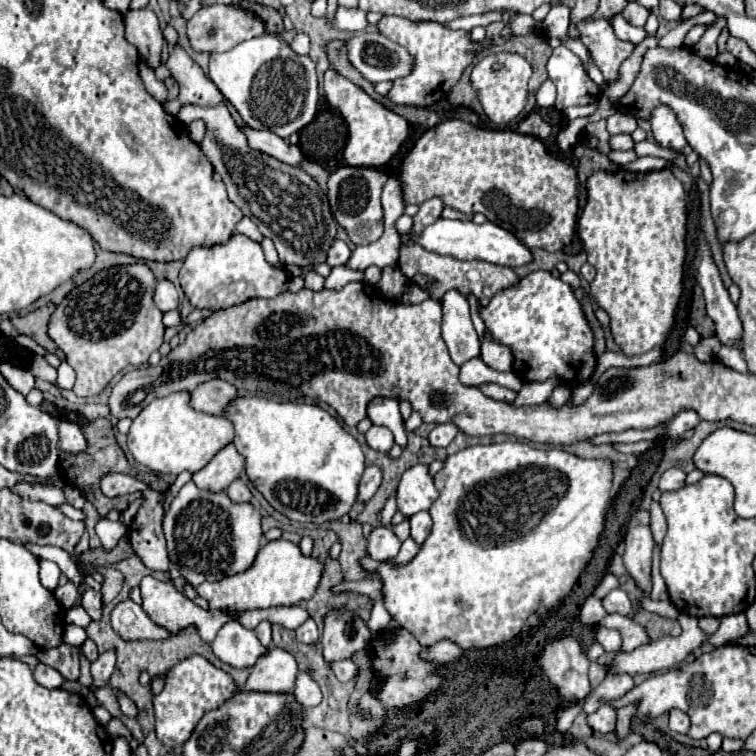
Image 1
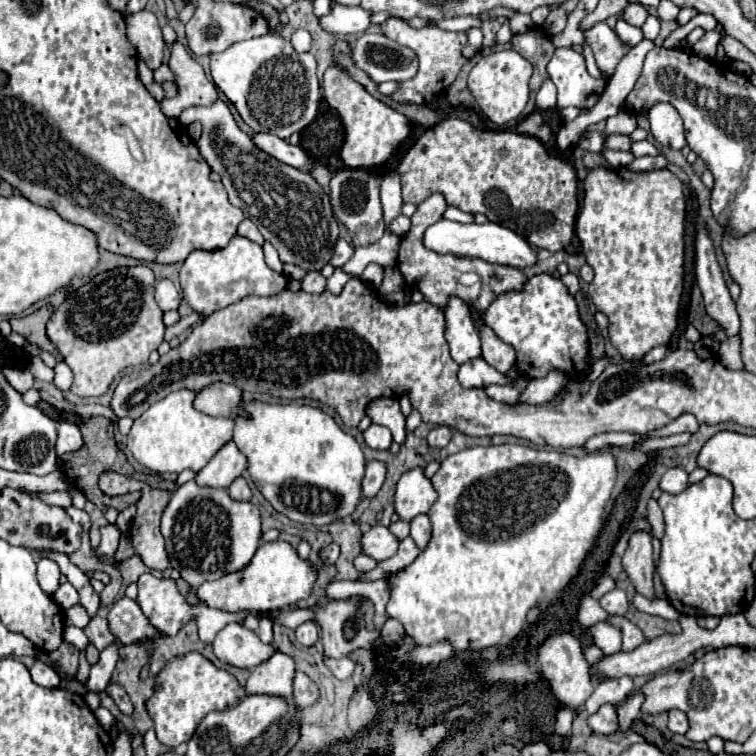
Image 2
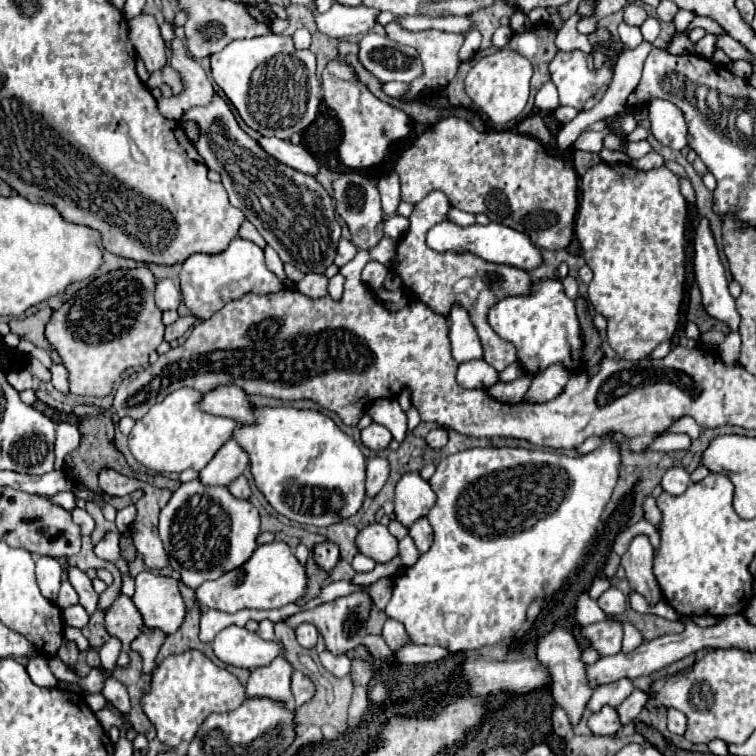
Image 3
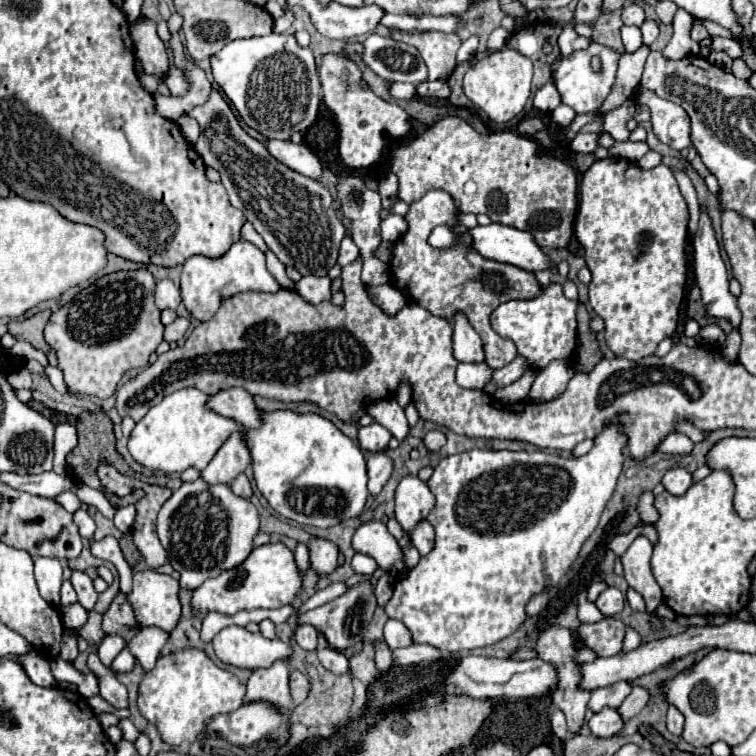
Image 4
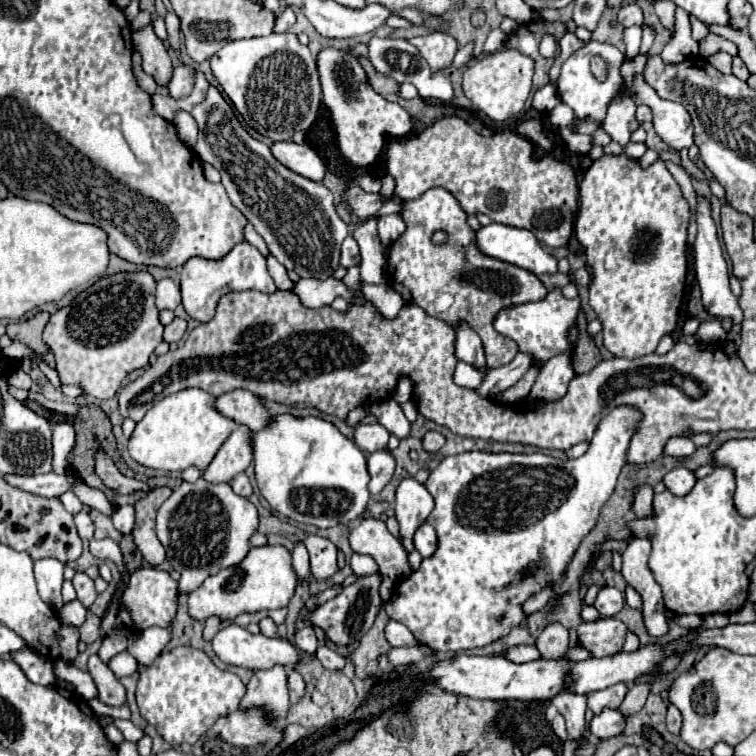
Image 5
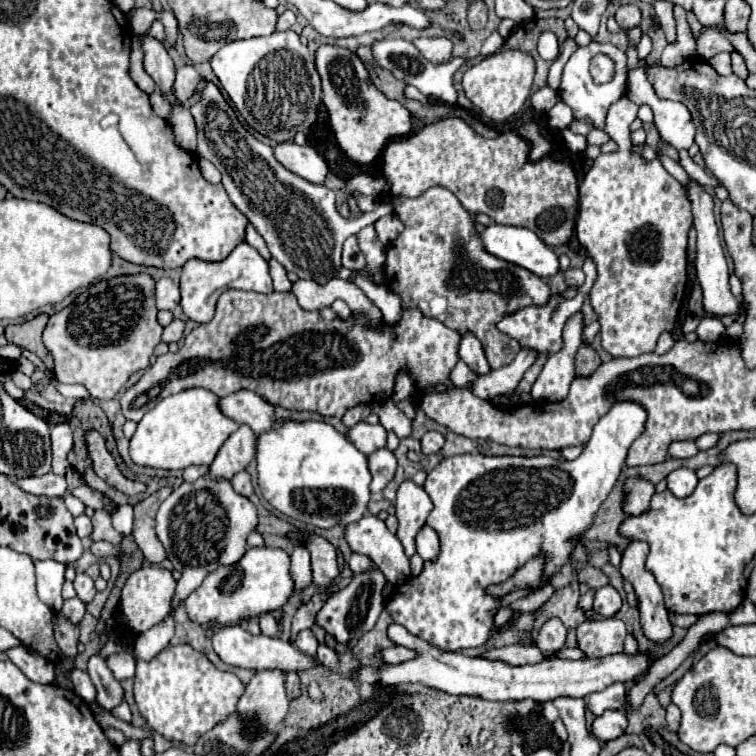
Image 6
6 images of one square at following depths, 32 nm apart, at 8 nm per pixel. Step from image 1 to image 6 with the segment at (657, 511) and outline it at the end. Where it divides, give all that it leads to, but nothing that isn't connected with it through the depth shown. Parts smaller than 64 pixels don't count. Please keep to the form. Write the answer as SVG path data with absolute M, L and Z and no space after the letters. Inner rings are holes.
M630 476L624 480L622 494L624 494L622 510L626 514L642 514L650 506L650 498L654 494L654 484L642 476Z

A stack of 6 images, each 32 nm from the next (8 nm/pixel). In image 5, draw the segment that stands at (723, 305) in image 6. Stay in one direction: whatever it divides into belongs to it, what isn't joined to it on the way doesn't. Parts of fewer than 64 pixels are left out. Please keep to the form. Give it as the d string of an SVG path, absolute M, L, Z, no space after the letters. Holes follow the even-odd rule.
M696 196L696 226L698 226L698 236L696 236L696 244L694 244L694 270L696 270L696 280L702 288L704 308L714 318L728 316L728 318L732 318L734 324L741 324L743 314L738 306L738 298L730 292L730 286L728 286L728 266L722 256L722 248L720 248L718 234L716 234L716 224L712 220L710 200L706 196Z

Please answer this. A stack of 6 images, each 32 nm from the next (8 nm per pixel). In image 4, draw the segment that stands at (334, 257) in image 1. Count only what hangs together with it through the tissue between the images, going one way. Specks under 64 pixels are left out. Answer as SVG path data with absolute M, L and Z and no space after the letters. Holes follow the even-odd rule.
M344 238L342 240L342 246L340 246L340 256L338 256L338 264L340 266L348 266L348 264L352 264L352 260L356 260L358 258L358 246L354 244L354 240L352 238Z

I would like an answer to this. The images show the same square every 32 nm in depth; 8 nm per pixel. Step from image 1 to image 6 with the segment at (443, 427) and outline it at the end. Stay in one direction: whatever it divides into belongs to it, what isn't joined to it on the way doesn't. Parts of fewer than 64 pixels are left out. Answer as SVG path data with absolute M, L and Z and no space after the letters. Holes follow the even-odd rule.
M426 432L420 440L424 454L436 454L444 446L444 436L440 432Z

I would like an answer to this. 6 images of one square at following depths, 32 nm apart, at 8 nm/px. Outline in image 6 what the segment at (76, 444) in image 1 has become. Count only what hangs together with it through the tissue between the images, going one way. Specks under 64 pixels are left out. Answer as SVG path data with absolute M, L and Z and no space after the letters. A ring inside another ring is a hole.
M62 422L52 426L50 438L52 438L52 472L66 474L70 468L67 456L72 450L72 430L69 423Z

